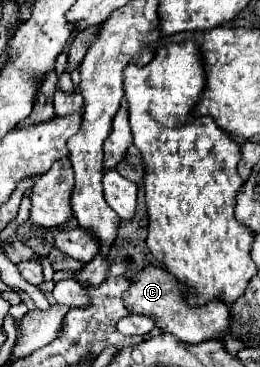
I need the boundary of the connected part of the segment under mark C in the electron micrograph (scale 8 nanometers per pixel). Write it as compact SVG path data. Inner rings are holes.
M146 267L134 277L132 285L122 295L122 299L128 311L152 317L156 321L156 327L160 327L164 333L176 335L184 343L202 343L210 339L220 341L226 333L230 333L232 321L230 321L228 305L224 301L212 299L202 307L192 307L186 303L186 297L182 291L184 291L184 285L176 277L172 277L172 273L160 267Z

